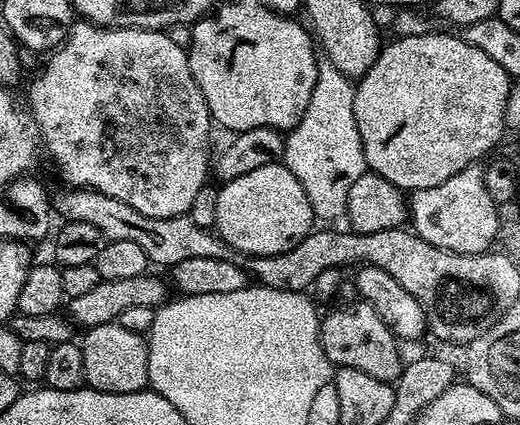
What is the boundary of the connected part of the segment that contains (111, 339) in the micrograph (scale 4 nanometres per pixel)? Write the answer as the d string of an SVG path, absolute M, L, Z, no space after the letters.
M119 321L91 327L82 338L84 381L93 390L129 394L148 386L148 343L145 335L122 328Z

